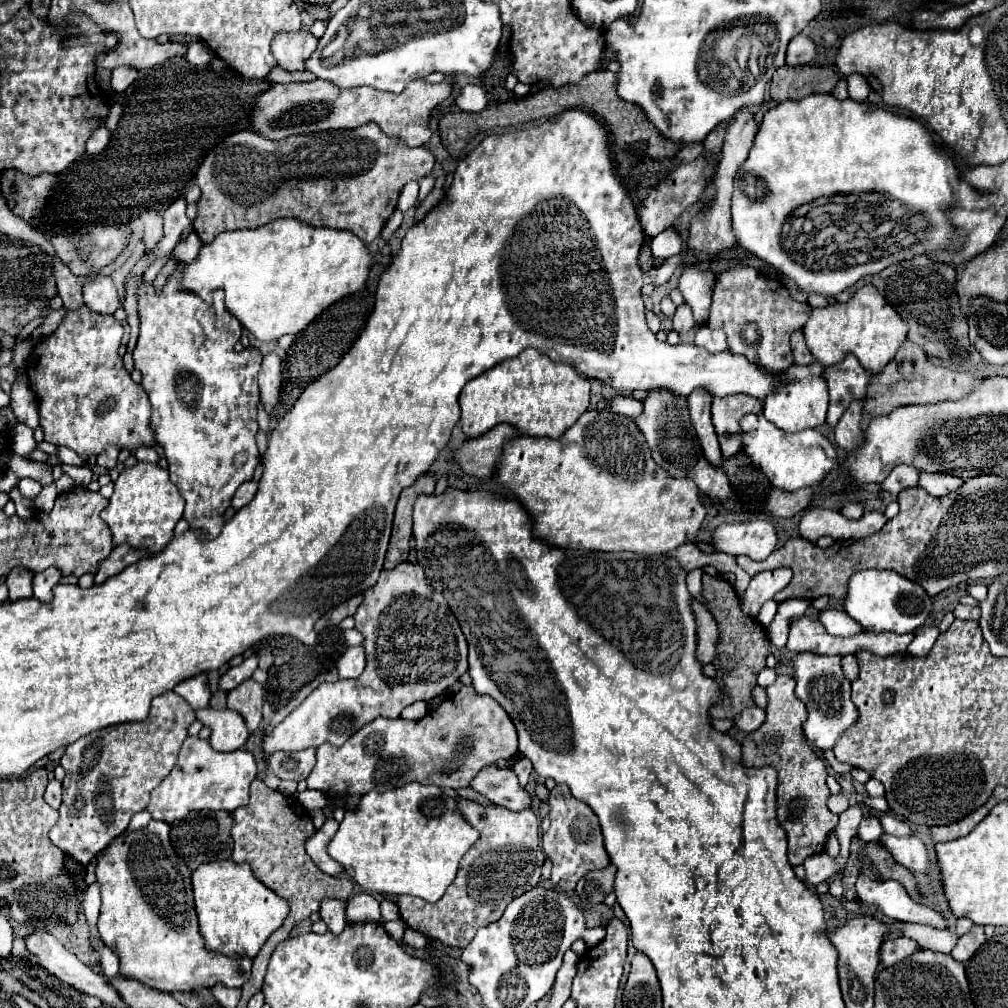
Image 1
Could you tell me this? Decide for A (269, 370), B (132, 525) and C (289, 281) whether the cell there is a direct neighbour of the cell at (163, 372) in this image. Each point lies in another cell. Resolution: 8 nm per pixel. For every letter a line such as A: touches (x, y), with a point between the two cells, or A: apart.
A: touches (257, 376)
B: touches (178, 491)
C: touches (212, 297)

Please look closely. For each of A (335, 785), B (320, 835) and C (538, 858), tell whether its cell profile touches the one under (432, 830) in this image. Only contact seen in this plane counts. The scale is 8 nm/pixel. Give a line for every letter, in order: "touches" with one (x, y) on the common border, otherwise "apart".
A: touches (402, 786)
B: touches (330, 855)
C: touches (458, 862)

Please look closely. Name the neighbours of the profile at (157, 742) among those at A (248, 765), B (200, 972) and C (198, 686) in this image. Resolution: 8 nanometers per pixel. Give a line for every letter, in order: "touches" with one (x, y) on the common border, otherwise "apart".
A: touches (169, 773)
B: touches (110, 842)
C: touches (184, 699)

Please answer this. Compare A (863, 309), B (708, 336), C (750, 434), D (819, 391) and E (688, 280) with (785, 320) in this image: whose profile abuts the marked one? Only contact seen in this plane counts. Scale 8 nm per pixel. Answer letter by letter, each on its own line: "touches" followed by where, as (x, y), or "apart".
A: touches (807, 318)
B: touches (722, 331)
C: apart
D: touches (785, 369)
E: touches (711, 299)

